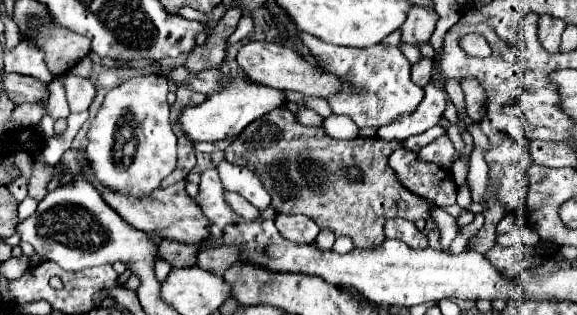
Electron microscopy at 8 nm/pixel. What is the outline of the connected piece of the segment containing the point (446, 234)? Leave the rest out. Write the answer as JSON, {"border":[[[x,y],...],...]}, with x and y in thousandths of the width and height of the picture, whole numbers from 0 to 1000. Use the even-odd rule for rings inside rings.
{"border":[[[750,654],[747,660],[747,692],[761,717],[761,730],[764,730],[764,794],[778,794],[792,730],[795,730],[789,692],[778,686],[764,654]]]}

